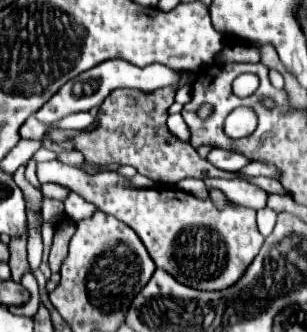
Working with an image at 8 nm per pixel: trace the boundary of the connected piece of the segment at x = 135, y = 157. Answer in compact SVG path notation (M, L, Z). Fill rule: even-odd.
M190 71L180 73L180 83L172 87L164 87L154 91L152 95L136 91L136 89L116 89L108 95L108 99L100 105L98 111L98 129L94 131L66 131L66 137L76 139L76 149L84 153L86 165L104 167L104 165L130 165L138 169L138 173L146 175L154 183L174 185L180 179L196 177L222 177L234 179L234 173L224 173L202 159L196 149L188 143L172 135L166 127L168 107L174 103L174 93L182 85L190 85Z

